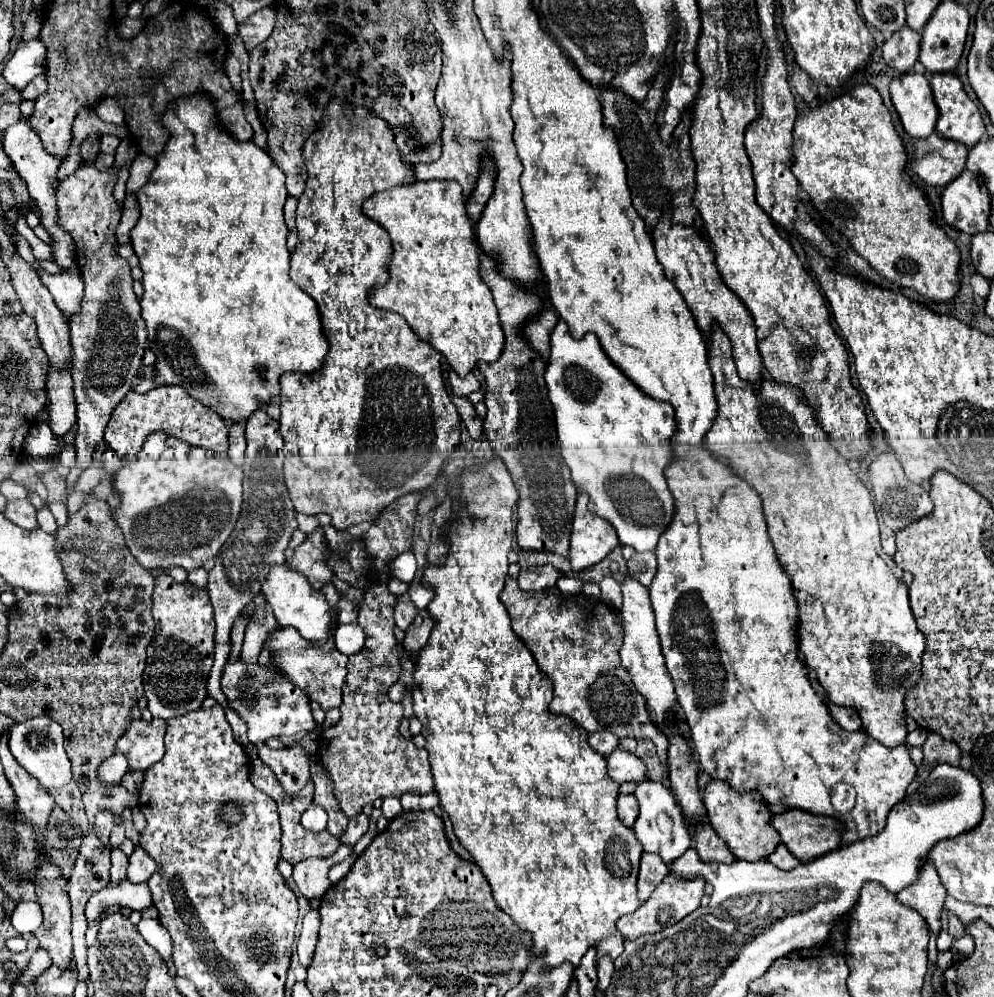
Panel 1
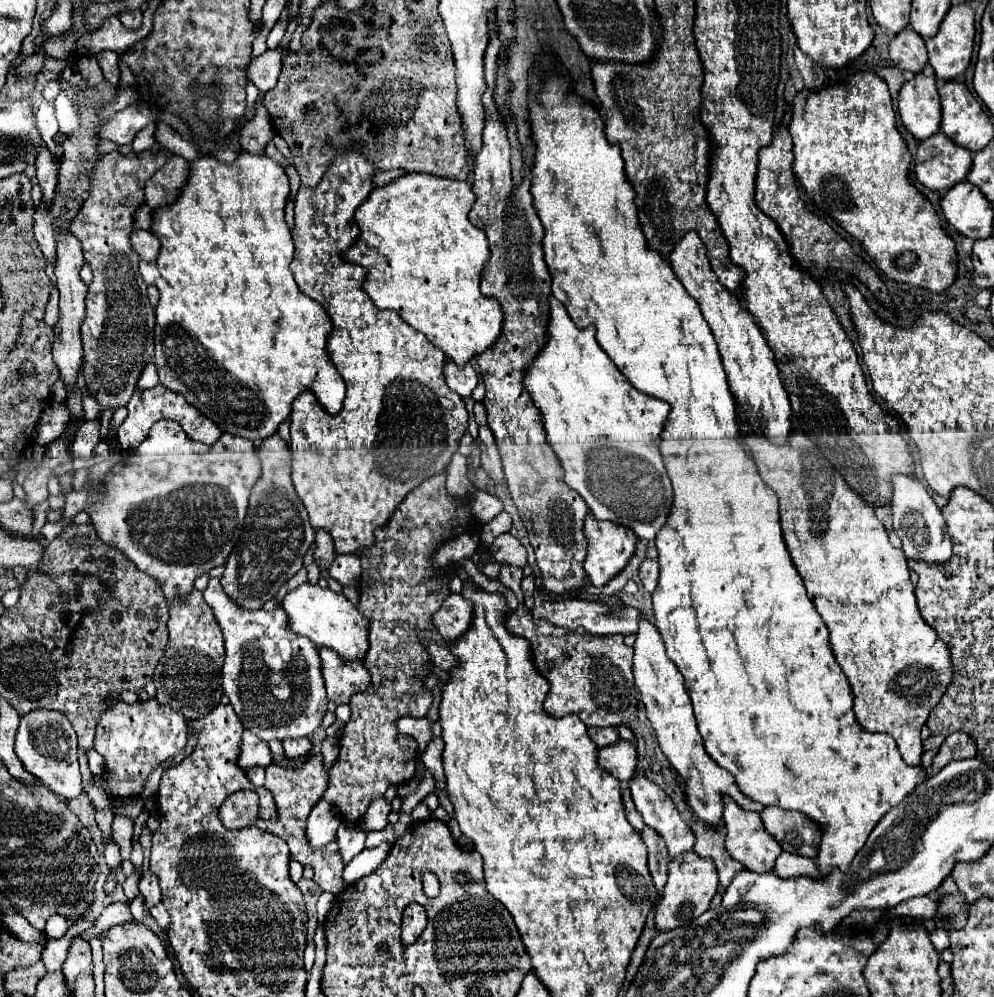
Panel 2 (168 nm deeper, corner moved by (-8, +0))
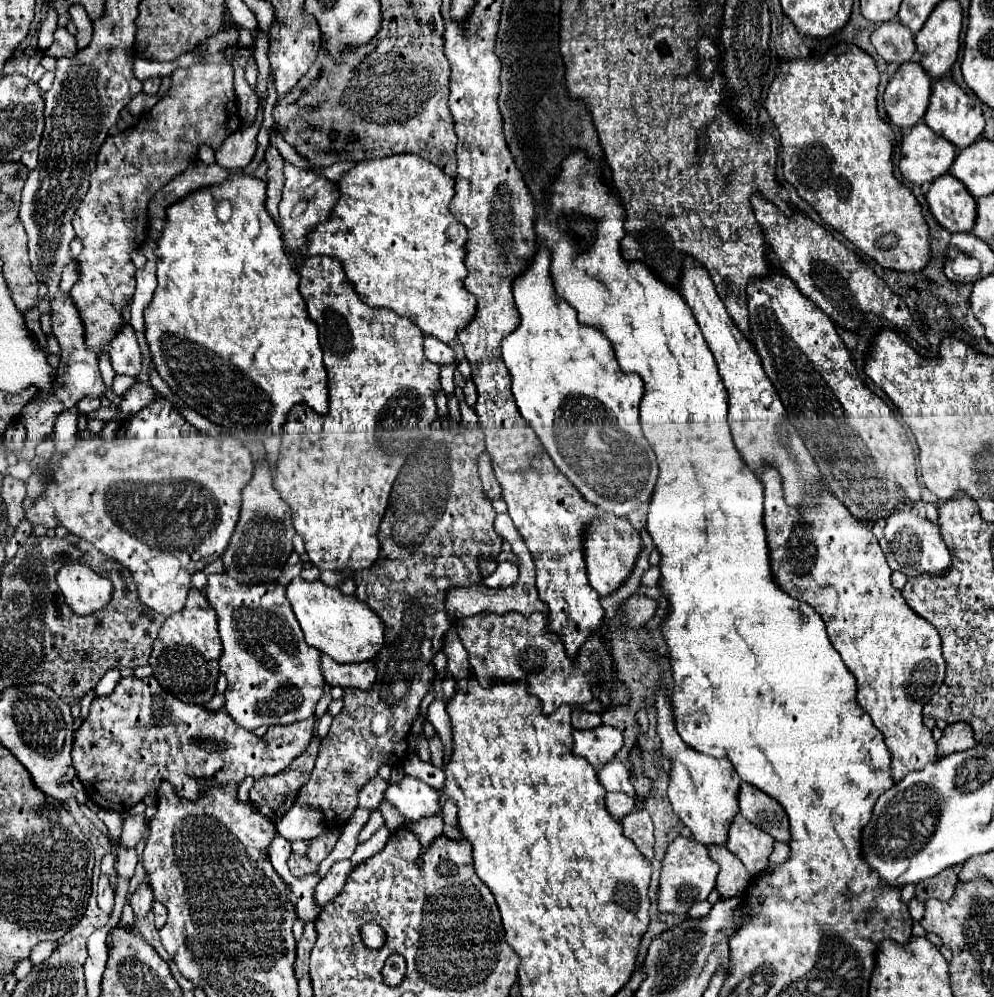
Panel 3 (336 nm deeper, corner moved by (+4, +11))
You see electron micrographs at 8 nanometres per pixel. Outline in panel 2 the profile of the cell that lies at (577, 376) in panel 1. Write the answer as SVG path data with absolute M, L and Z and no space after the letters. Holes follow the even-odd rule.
M549 296L549 322L545 336L547 342L543 350L523 372L523 388L529 392L543 418L547 442L565 470L563 480L587 502L597 520L611 520L629 526L639 538L653 542L655 534L665 524L673 502L671 480L667 480L659 452L659 434L669 414L669 404L633 388L597 344L593 326L577 328L555 296Z

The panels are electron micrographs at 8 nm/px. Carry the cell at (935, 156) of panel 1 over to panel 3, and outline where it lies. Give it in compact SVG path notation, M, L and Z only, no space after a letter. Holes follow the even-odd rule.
M917 123L911 133L907 133L903 137L901 143L901 161L899 161L899 169L903 173L905 179L909 179L915 185L923 185L923 183L931 183L933 179L937 179L939 175L947 173L949 167L953 165L953 159L957 157L957 149L953 147L953 143L949 143L947 139L941 139L941 135L933 133L925 123Z

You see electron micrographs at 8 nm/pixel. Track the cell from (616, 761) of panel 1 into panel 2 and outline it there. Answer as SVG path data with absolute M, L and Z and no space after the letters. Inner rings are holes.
M617 740L611 746L599 748L597 764L615 776L619 782L629 782L635 776L637 768L637 750L633 742Z

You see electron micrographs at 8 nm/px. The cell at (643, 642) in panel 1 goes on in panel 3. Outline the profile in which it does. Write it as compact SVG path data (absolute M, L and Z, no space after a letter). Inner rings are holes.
M655 689L655 709L657 709L657 735L661 739L661 755L671 761L669 771L669 801L679 819L691 829L691 835L703 845L725 845L727 827L733 815L739 811L739 787L741 779L737 777L729 759L715 759L685 747L683 739L679 739L675 729L675 719L671 711L671 701L667 689Z

